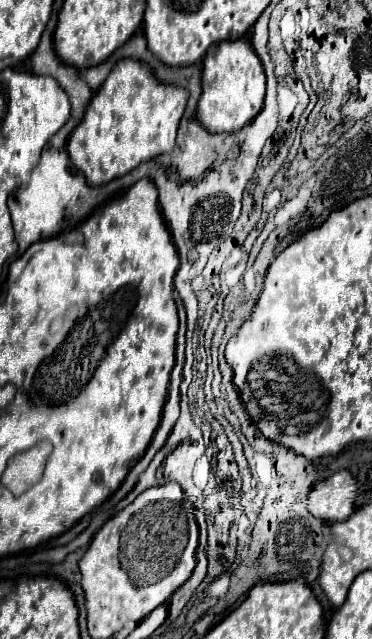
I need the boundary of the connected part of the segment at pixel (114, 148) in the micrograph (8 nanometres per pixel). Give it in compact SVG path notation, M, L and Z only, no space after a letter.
M120 60L90 100L82 122L70 134L66 148L72 164L86 176L90 186L104 186L114 178L126 176L138 164L170 152L186 100L188 90L160 84L144 62Z

